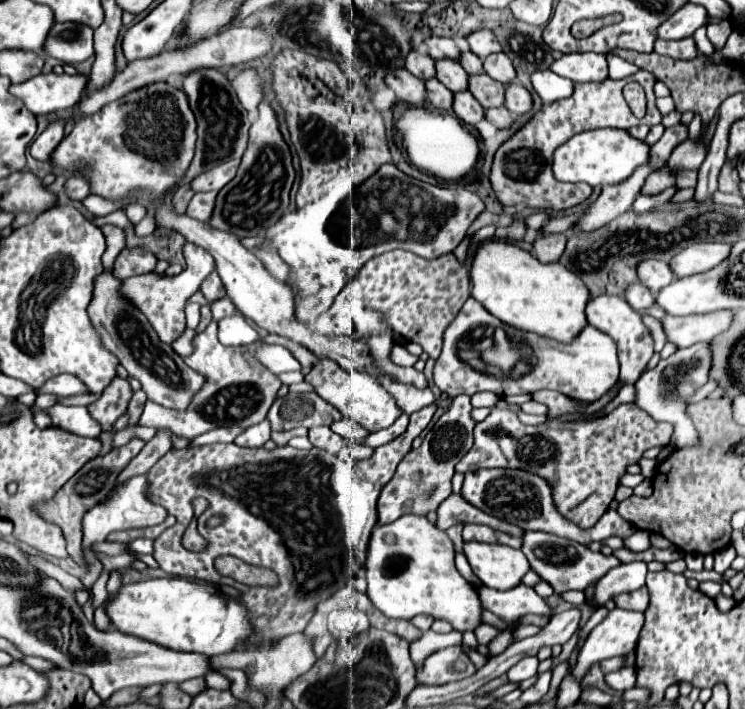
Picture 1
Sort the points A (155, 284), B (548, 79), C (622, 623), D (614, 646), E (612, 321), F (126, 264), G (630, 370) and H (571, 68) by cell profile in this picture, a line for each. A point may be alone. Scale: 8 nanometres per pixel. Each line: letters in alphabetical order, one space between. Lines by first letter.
A
B
C D
E G
F
H

